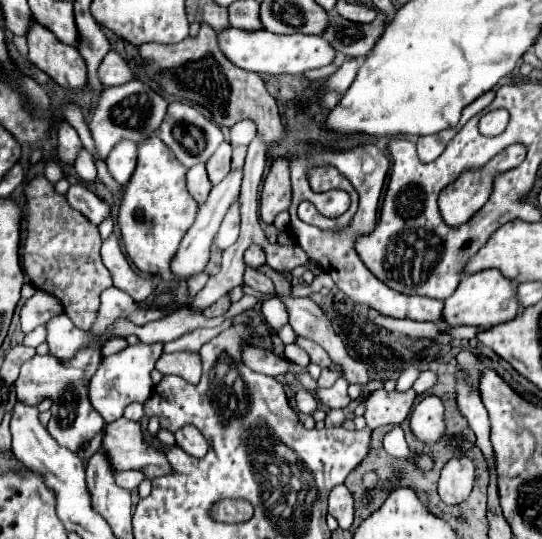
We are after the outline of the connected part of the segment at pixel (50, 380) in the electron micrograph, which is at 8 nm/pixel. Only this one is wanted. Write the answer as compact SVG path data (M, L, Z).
M88 348L78 352L78 356L70 362L56 362L54 356L34 356L32 360L22 364L20 376L16 380L16 397L21 403L37 407L44 398L52 398L52 418L48 422L50 436L64 448L72 452L80 452L98 432L104 428L104 418L90 406L88 400L88 382L92 374L96 372L96 366L100 362L100 350Z

